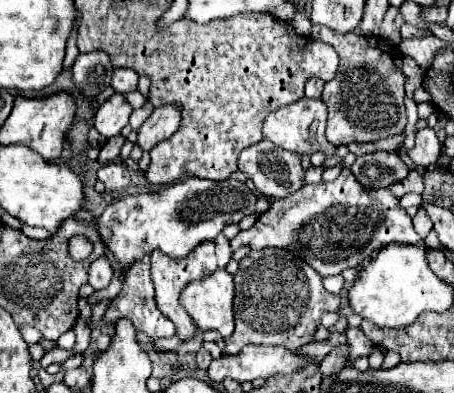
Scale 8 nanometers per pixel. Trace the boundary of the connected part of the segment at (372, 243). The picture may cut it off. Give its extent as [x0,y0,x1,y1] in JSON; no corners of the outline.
[231,168,421,278]

